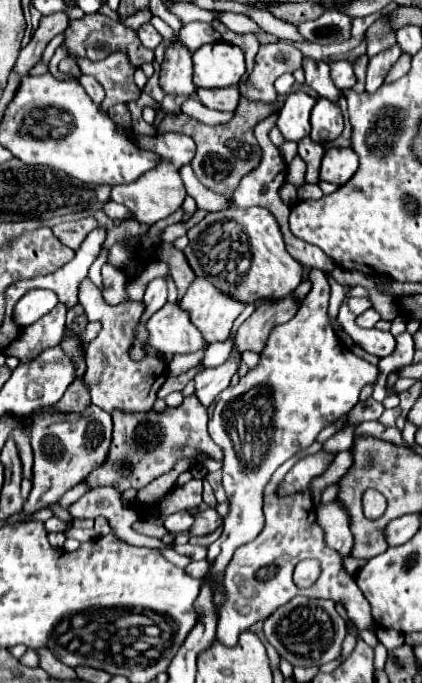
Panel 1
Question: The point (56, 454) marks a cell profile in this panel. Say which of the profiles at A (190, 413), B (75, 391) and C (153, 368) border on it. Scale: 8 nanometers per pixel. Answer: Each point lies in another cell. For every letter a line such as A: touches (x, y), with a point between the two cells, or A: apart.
A: touches (107, 448)
B: touches (70, 411)
C: touches (101, 408)

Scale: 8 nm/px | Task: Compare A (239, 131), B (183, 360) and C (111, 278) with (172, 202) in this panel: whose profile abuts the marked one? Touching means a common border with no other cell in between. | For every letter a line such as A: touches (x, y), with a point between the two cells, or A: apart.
A: touches (184, 134)
B: apart
C: apart

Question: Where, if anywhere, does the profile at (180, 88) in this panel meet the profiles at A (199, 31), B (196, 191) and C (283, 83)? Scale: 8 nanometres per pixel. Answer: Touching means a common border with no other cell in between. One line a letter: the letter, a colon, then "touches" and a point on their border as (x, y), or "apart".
A: touches (185, 46)
B: apart
C: apart

